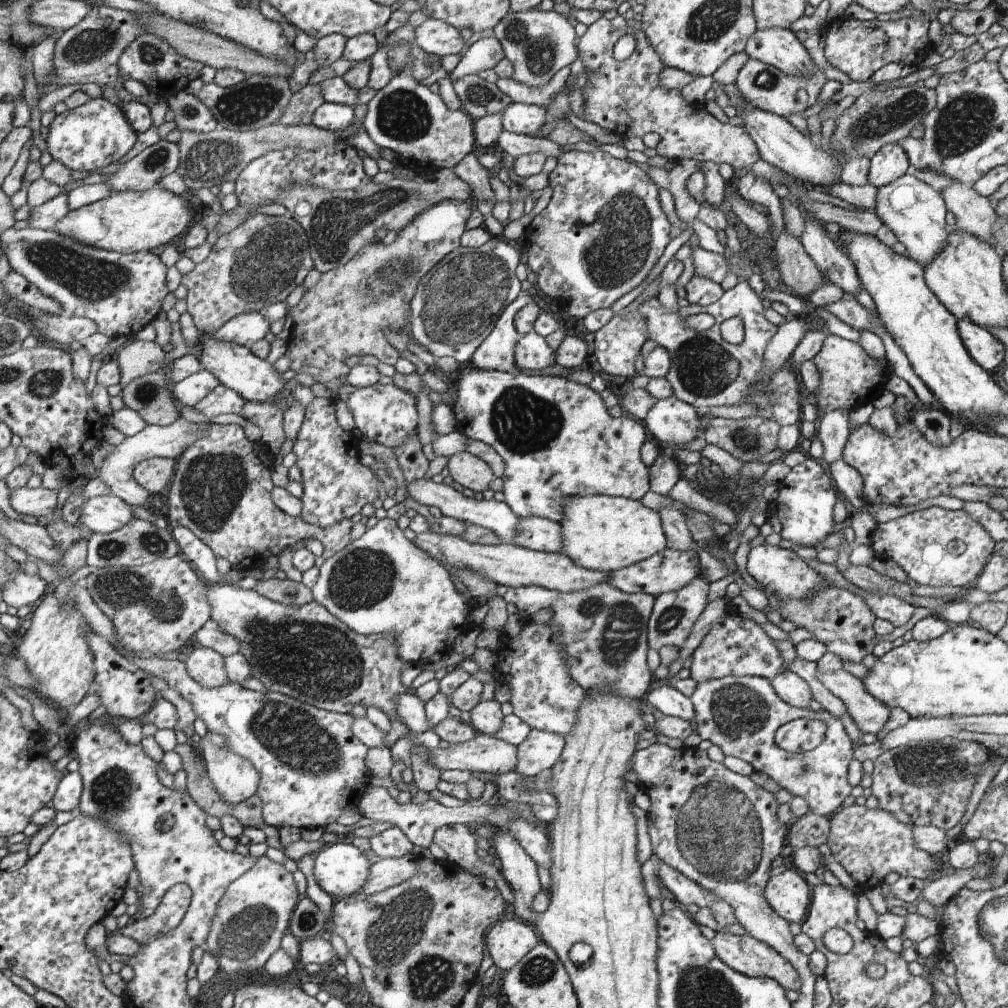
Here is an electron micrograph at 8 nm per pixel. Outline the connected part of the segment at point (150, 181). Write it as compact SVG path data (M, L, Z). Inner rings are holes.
M164 139L145 148L125 163L106 182L111 186L112 193L154 188L164 176L181 167L178 145Z

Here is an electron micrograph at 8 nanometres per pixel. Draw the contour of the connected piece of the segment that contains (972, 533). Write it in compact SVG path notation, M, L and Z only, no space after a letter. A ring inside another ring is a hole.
M933 505L916 510L904 516L879 523L871 538L871 547L875 556L882 560L893 560L914 582L924 586L972 586L974 580L983 571L984 565L994 554L995 544L986 529L964 509L947 510Z

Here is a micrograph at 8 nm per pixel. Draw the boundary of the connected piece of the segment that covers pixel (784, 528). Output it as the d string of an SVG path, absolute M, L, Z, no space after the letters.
M808 456L807 459L791 468L787 477L779 484L775 523L779 527L781 538L790 540L798 546L814 547L822 542L839 527L834 522L834 504L839 497L838 490L833 487L830 476Z

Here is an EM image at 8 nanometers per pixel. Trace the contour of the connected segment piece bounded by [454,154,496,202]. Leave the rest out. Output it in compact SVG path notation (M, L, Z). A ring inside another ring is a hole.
M467 154L458 165L454 167L456 176L463 178L473 190L472 197L477 200L491 200L496 202L494 190L488 181L488 170L477 160L478 156Z

